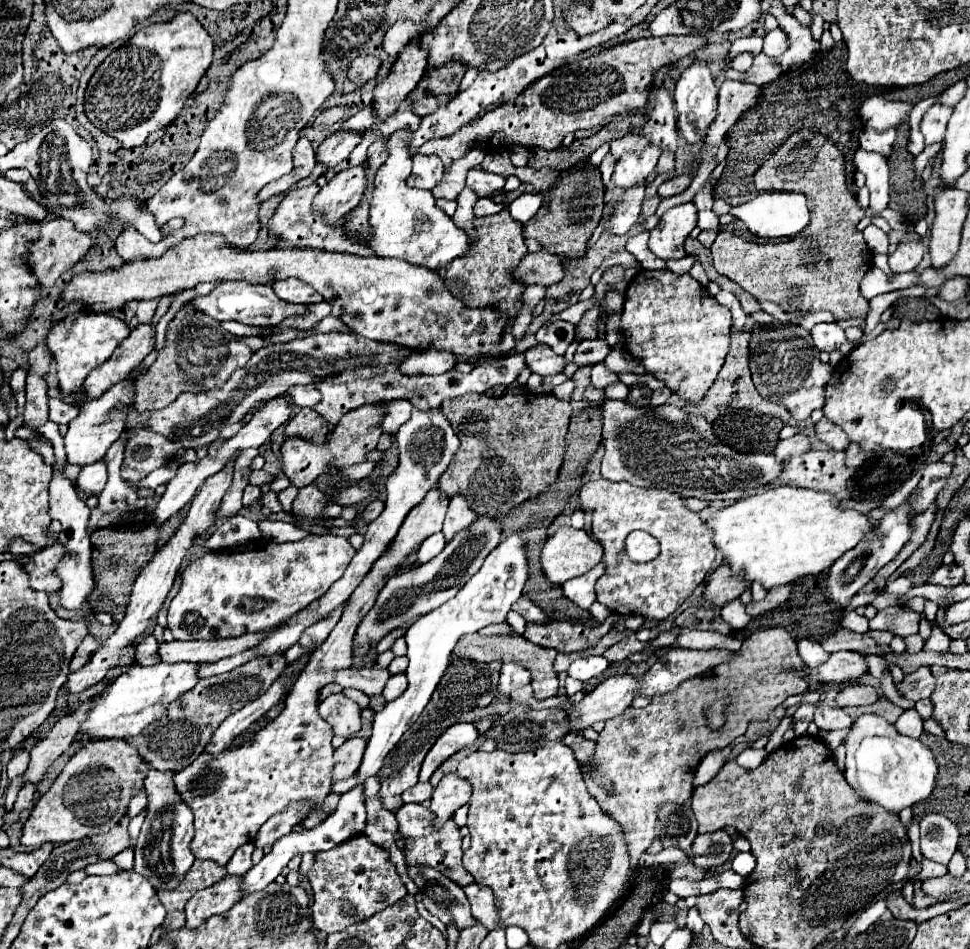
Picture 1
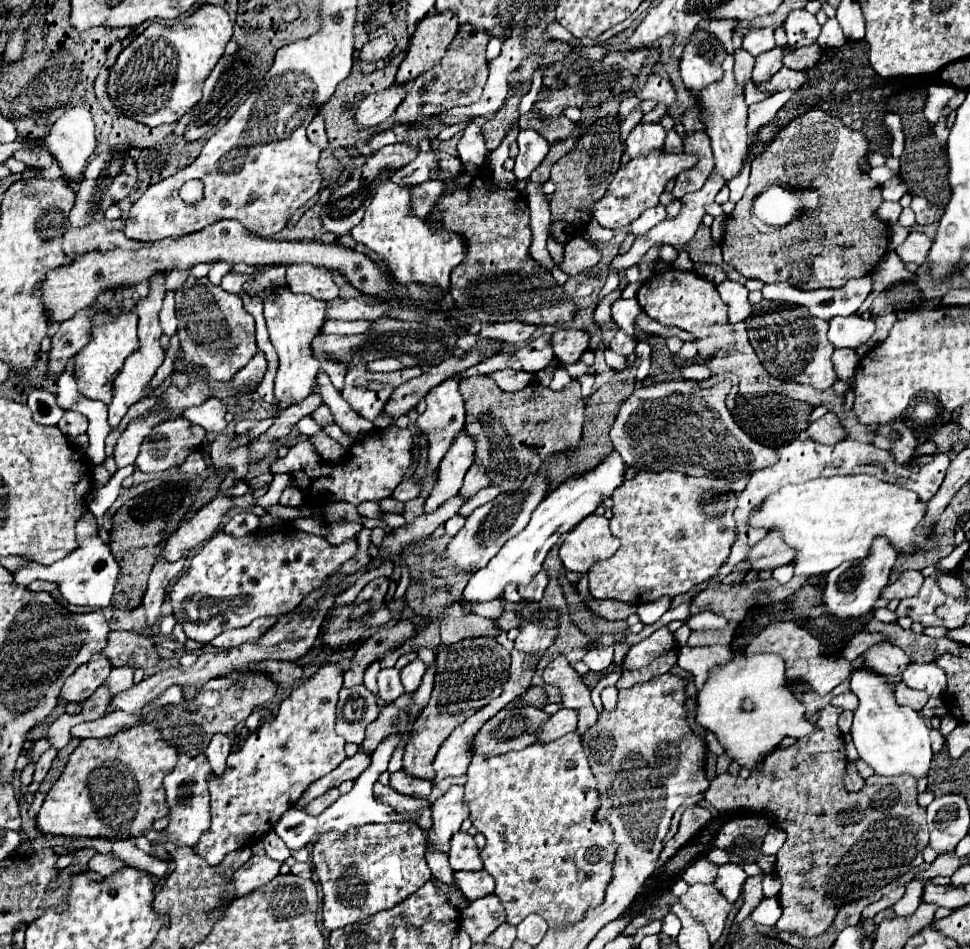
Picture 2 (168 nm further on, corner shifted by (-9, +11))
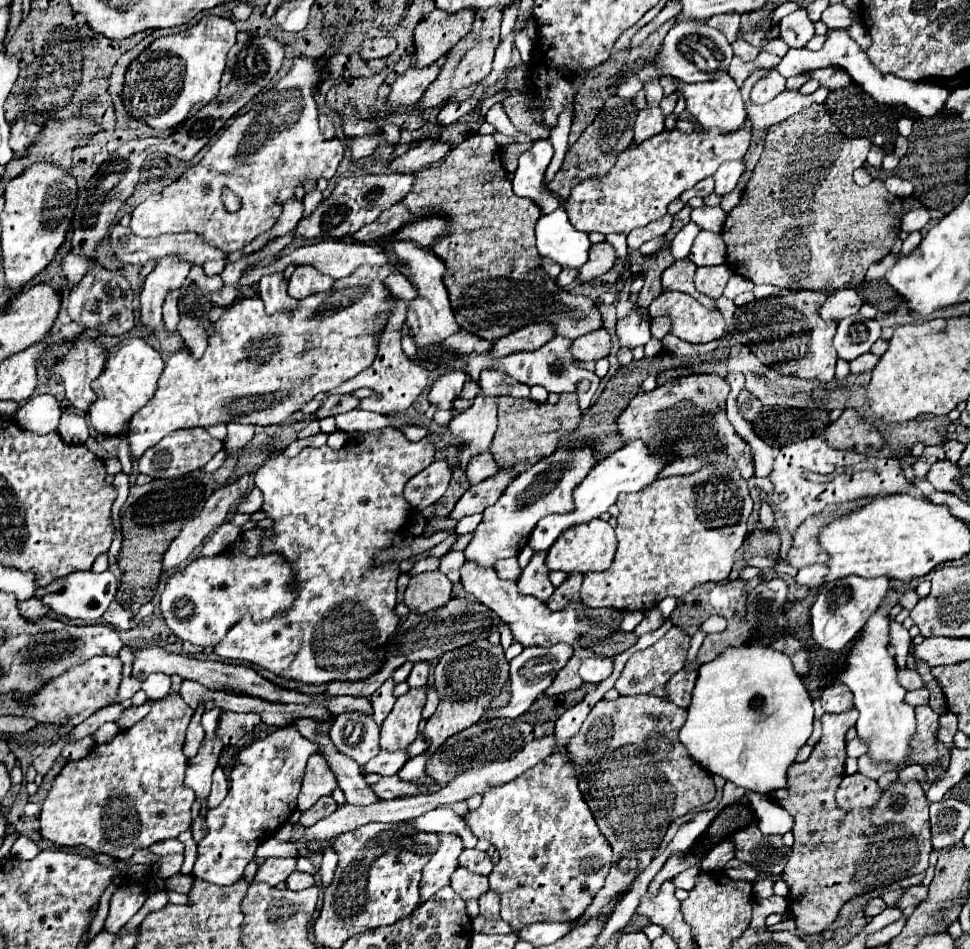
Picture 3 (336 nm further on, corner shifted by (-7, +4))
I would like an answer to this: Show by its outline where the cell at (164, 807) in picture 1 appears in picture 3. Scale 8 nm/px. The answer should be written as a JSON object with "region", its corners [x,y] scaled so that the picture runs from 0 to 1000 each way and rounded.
{"region":[[[219,747],[208,753],[208,766],[212,768],[212,777],[206,785],[204,796],[194,802],[194,810],[192,810],[192,827],[202,834],[202,842],[206,844],[212,844],[216,838],[219,815],[225,808],[225,796],[231,787],[227,779],[223,779],[227,751],[229,747]]]}

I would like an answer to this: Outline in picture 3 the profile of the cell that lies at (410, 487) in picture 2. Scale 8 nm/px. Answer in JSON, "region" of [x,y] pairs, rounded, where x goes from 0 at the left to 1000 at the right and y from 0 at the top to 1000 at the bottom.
{"region":[[[460,484],[447,486],[419,511],[419,528],[425,532],[425,536],[435,538],[460,519],[464,505],[466,490]]]}

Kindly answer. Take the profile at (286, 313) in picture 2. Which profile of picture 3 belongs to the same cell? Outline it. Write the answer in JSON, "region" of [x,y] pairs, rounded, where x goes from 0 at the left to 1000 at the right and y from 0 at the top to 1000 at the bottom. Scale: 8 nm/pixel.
{"region":[[[282,288],[282,290],[274,290],[268,294],[266,309],[268,309],[276,330],[282,330],[287,326],[303,326],[305,323],[307,317],[297,311],[295,302],[297,302],[297,296],[293,294],[293,288]]]}

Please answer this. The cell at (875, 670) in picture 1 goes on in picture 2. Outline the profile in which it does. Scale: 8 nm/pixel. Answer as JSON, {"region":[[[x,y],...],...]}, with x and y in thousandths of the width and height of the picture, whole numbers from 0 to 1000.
{"region":[[[940,698],[938,704],[930,708],[930,719],[936,725],[957,729],[957,733],[961,736],[969,736],[975,727],[975,710],[965,698],[959,698],[959,700]]]}

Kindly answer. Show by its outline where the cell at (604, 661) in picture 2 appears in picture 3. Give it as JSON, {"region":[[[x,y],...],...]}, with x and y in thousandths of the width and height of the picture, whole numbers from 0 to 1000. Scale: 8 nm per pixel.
{"region":[[[608,692],[598,703],[598,713],[604,720],[621,720],[631,709],[631,694],[627,692]]]}

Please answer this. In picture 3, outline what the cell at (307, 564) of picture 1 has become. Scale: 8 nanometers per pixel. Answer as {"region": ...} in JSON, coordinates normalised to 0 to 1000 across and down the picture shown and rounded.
{"region":[[[227,583],[200,589],[192,600],[181,602],[171,610],[165,633],[167,650],[188,675],[221,682],[252,646],[260,646],[262,656],[270,656],[301,638],[305,625],[303,604],[297,595],[299,593],[285,583],[268,587]]]}

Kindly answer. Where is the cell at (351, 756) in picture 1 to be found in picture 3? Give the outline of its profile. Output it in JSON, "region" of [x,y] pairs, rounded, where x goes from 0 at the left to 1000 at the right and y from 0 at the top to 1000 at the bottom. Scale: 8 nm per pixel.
{"region":[[[441,724],[423,726],[419,732],[410,734],[406,747],[392,766],[392,787],[398,791],[419,789],[431,774],[431,762],[435,758],[435,747],[439,743]]]}

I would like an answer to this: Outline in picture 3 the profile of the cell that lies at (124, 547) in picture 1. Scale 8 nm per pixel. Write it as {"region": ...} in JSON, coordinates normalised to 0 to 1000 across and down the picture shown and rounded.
{"region":[[[200,496],[196,501],[184,505],[167,505],[155,509],[159,517],[144,524],[142,530],[134,532],[126,543],[126,560],[128,570],[122,587],[122,597],[126,602],[126,614],[120,625],[120,633],[134,644],[142,644],[148,635],[153,635],[163,619],[165,604],[167,604],[167,589],[171,579],[175,576],[177,568],[188,560],[190,551],[200,547],[214,524],[223,517],[225,507],[219,498]]]}

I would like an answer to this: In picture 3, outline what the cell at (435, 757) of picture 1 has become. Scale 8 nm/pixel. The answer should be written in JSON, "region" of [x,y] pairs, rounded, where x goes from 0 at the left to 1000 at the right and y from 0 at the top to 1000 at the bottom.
{"region":[[[569,680],[569,682],[542,682],[530,697],[526,697],[526,720],[528,720],[528,737],[522,745],[518,745],[515,749],[511,749],[511,756],[520,758],[532,758],[538,751],[542,751],[546,747],[546,743],[553,739],[555,732],[559,732],[567,720],[571,718],[571,713],[575,711],[575,707],[586,699],[586,694],[590,692],[592,684],[590,680]]]}

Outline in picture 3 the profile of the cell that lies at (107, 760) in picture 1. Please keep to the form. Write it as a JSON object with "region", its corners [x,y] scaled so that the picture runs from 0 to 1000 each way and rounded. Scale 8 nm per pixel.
{"region":[[[184,730],[171,737],[159,739],[155,751],[142,760],[138,766],[124,770],[113,783],[99,785],[91,798],[85,802],[72,802],[64,815],[56,821],[54,831],[43,848],[41,878],[45,884],[60,893],[80,893],[87,890],[99,899],[109,899],[118,905],[132,907],[138,897],[153,895],[157,888],[167,884],[179,884],[198,869],[198,846],[202,842],[200,834],[190,827],[190,812],[194,806],[188,793],[190,777],[200,747],[194,745]]]}

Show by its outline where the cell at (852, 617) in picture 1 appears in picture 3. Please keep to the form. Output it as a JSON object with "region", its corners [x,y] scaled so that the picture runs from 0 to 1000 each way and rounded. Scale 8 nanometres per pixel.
{"region":[[[920,654],[918,659],[918,680],[924,684],[924,699],[926,699],[926,705],[932,705],[934,703],[934,692],[936,692],[936,686],[940,682],[940,671],[936,669],[936,663],[932,663],[928,656]]]}

